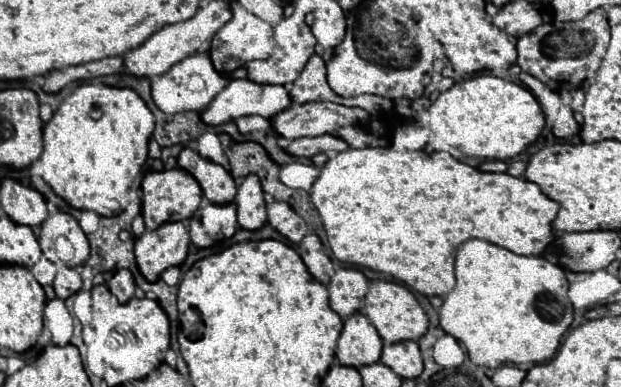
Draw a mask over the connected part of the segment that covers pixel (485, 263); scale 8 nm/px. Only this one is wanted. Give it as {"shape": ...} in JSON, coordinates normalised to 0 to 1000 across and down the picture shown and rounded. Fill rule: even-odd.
{"shape":[[[755,618],[755,623],[749,623],[749,628],[736,643],[733,711],[736,711],[736,736],[733,736],[729,752],[726,752],[723,762],[717,762],[717,773],[713,773],[713,788],[710,788],[710,798],[707,798],[707,840],[710,840],[710,850],[713,850],[717,860],[736,871],[736,876],[749,891],[752,917],[755,917],[755,928],[758,928],[765,943],[771,943],[771,948],[787,948],[787,953],[800,953],[800,948],[810,943],[810,938],[829,938],[829,943],[839,943],[839,938],[871,938],[871,933],[887,928],[887,922],[897,912],[907,866],[913,860],[913,850],[916,850],[919,835],[923,835],[923,793],[919,793],[916,767],[913,767],[913,742],[916,742],[916,731],[913,731],[910,700],[907,700],[897,680],[890,680],[887,669],[881,669],[881,664],[874,664],[874,659],[829,659],[829,654],[823,654],[823,649],[804,638],[804,633],[794,633],[794,628],[787,628],[787,623],[778,623],[778,618]]]}

